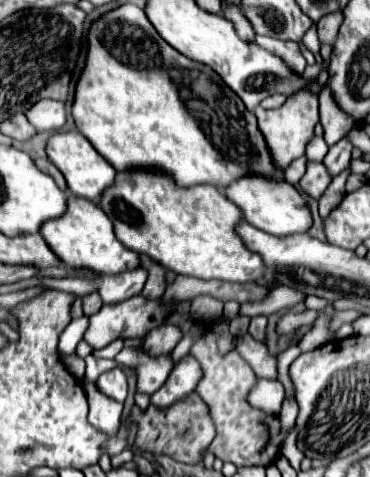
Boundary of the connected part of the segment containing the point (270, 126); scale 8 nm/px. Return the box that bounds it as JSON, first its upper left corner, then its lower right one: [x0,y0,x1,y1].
[256,91,318,169]

